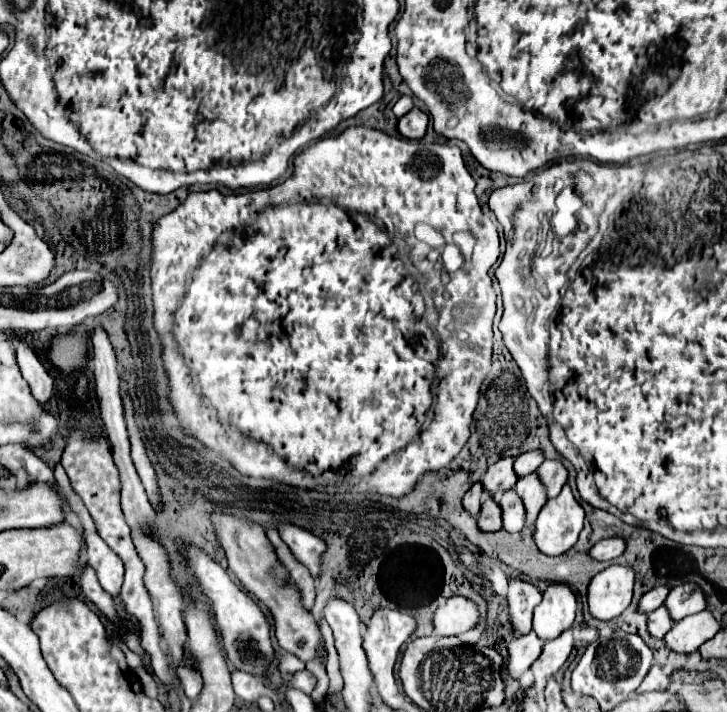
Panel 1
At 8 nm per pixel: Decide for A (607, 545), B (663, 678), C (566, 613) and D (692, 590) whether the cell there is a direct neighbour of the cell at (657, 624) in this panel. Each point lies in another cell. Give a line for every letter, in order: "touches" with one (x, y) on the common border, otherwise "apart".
A: apart
B: apart
C: apart
D: touches (669, 612)

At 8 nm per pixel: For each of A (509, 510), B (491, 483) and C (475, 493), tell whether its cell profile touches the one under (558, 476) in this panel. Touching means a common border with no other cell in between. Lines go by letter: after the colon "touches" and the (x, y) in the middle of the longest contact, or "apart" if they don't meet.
A: apart
B: apart
C: apart

